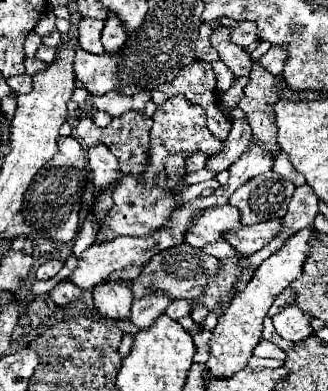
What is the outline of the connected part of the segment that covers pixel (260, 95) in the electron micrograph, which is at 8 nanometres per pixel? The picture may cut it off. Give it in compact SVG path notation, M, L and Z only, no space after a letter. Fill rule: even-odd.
M253 62L251 74L249 74L249 84L245 86L245 96L239 102L239 108L245 112L253 134L261 140L263 146L269 146L269 150L277 150L277 140L275 140L275 114L273 114L273 104L281 98L275 92L277 78L265 70L259 62Z

